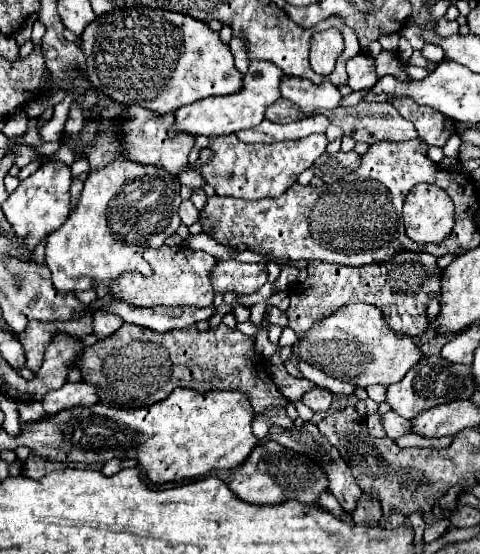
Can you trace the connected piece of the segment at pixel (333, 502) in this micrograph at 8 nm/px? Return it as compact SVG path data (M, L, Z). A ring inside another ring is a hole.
M325 492L321 498L319 498L319 502L321 502L321 506L323 508L327 508L331 514L335 514L335 516L339 516L343 522L347 522L347 524L355 524L353 522L353 518L339 506L339 502L337 502L337 498L333 496L333 494L329 494L329 492Z

